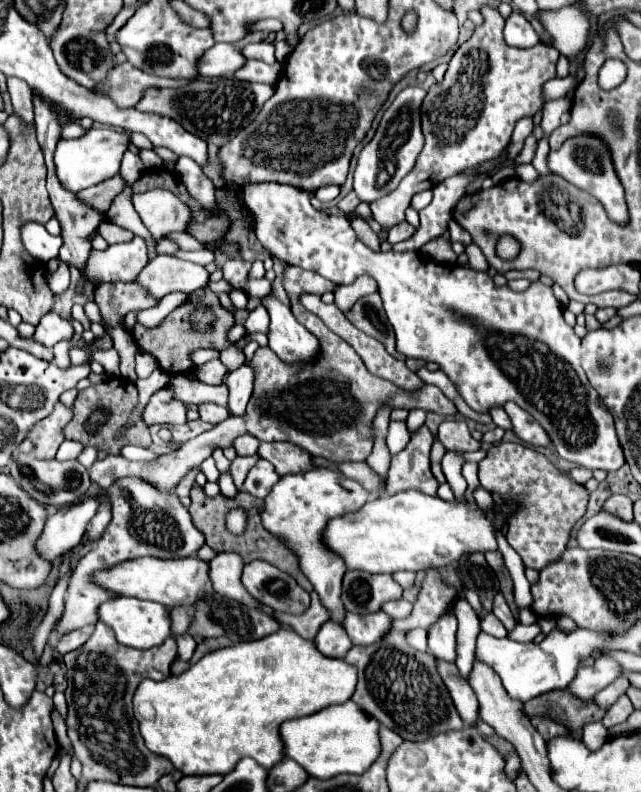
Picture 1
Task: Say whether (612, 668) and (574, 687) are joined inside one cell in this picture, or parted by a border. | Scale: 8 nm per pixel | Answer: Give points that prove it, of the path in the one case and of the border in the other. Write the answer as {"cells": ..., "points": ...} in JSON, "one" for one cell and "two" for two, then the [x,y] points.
{"cells":"one","points":[[593,680]]}

